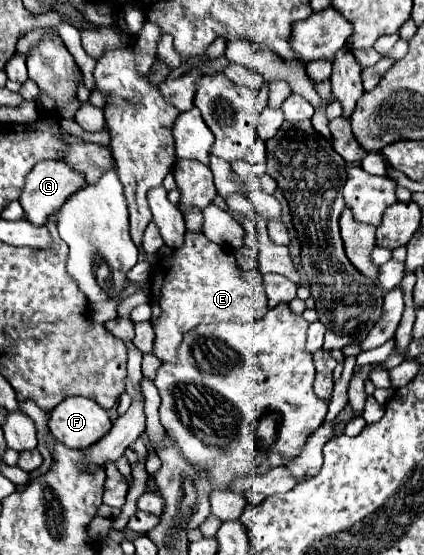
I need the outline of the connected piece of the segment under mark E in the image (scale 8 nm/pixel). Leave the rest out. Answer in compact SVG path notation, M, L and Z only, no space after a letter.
M188 232L184 246L180 250L174 250L174 256L164 258L154 266L150 306L150 324L156 334L152 354L160 362L168 364L176 362L176 352L184 334L194 330L198 324L246 324L260 320L268 312L262 274L258 270L242 270L230 250L208 242L208 238L200 236L200 232Z

